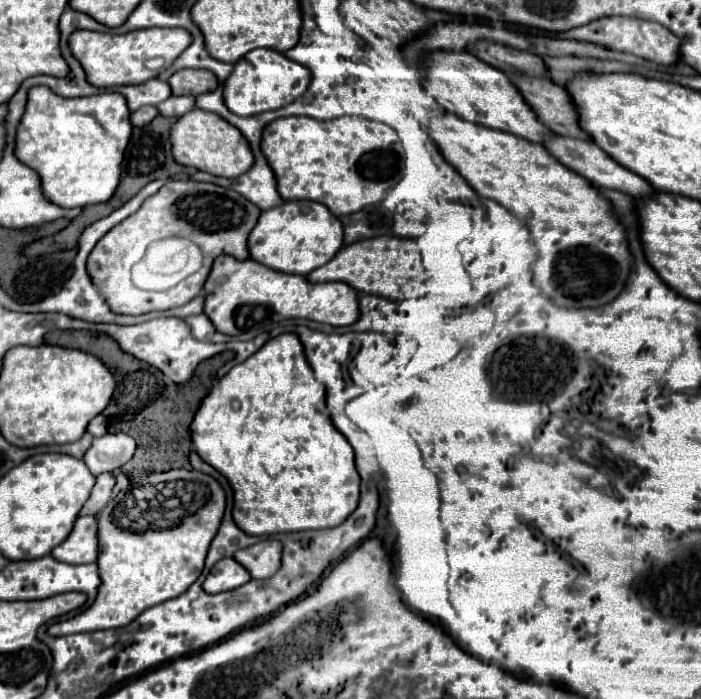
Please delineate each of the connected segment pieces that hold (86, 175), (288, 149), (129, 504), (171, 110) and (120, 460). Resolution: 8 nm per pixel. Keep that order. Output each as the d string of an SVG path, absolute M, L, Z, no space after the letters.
M42 85L30 91L30 103L26 105L26 115L22 117L22 123L18 125L16 155L22 163L38 171L42 179L44 195L52 203L60 207L86 207L90 203L104 203L114 195L120 183L120 165L122 165L130 135L132 135L130 109L124 95L100 93L92 97L66 99Z
M310 117L276 119L264 129L262 151L270 167L274 169L274 175L278 179L278 191L284 201L320 201L328 205L334 215L350 215L364 209L366 205L384 201L384 197L392 191L392 175L394 183L398 183L404 173L404 149L394 129L380 121L370 121L364 117L338 117L330 121L318 121Z
M170 469L164 473L152 473L150 477L132 483L128 489L120 491L108 507L98 517L98 571L102 577L102 585L98 589L96 601L88 607L88 611L80 611L70 621L60 621L50 625L50 635L72 635L72 633L88 633L88 631L104 631L118 629L134 621L142 611L154 607L162 601L182 595L202 573L204 559L208 547L220 527L222 515L226 509L226 493L220 483L200 471L194 469Z
M172 95L170 99L162 101L158 105L158 109L160 109L160 115L166 115L166 117L182 117L194 105L196 105L196 97L192 97L192 95L186 95L186 97L174 97Z
M108 433L102 437L96 437L92 441L92 447L84 455L84 463L94 471L94 475L116 471L124 463L130 461L130 457L136 451L136 441L126 433Z

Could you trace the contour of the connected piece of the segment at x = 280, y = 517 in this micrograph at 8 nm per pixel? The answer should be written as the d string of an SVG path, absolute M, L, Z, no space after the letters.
M282 333L282 335L274 337L274 339L270 339L258 353L248 357L244 363L232 367L218 381L218 385L206 395L206 399L202 401L202 407L198 409L198 415L194 417L194 423L190 425L190 429L192 429L192 441L194 441L194 447L196 447L198 455L202 455L202 459L206 459L214 469L218 469L230 481L230 485L234 489L234 509L232 509L232 515L234 515L234 521L238 523L238 527L242 527L242 531L246 531L248 535L276 535L276 533L286 533L286 531L338 527L358 507L358 499L360 499L360 475L358 475L356 465L354 465L352 445L332 425L330 413L326 409L326 389L316 379L308 359L306 359L306 355L304 355L304 345L302 345L302 341L298 339L296 333Z

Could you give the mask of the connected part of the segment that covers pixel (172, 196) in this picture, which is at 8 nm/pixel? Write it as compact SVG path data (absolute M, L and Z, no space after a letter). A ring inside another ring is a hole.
M192 179L168 181L156 195L148 197L134 215L126 217L120 225L110 229L96 243L96 247L92 249L88 257L88 273L92 275L94 285L102 291L102 295L106 297L114 313L142 315L150 311L180 307L202 293L206 275L210 273L212 263L220 253L234 255L236 259L250 257L248 235L258 223L260 215L262 211L234 189L218 187L212 183L198 183ZM182 235L188 235L190 239L194 239L204 253L204 265L198 269L198 273L188 275L184 281L180 281L176 287L168 291L138 289L130 279L130 269L134 263L142 259L146 247L156 239L182 237Z

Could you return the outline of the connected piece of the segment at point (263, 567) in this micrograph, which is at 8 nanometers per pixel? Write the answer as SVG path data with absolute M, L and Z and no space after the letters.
M266 539L234 553L234 559L252 575L252 579L270 579L280 569L282 543Z

